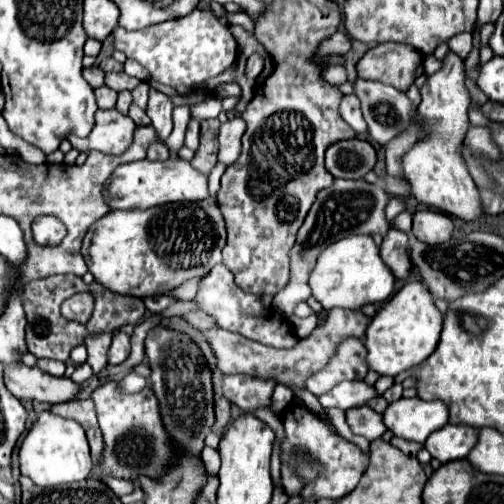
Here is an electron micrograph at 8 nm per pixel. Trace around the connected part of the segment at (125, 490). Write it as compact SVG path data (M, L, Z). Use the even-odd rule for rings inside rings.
M108 479L106 485L116 493L116 497L124 497L124 495L128 495L128 493L134 491L134 485L132 483L126 483L122 479Z

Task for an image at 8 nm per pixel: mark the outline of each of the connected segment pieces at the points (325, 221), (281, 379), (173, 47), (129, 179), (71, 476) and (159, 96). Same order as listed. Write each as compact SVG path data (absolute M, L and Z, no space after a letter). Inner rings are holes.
M334 179L334 183L326 189L322 189L316 195L316 201L312 209L308 211L304 225L298 231L296 243L290 249L290 281L288 285L274 295L272 307L280 311L286 319L294 315L294 307L302 301L306 301L312 293L308 287L308 277L312 273L312 267L316 265L318 255L332 243L350 237L350 235L372 235L380 233L386 235L390 229L386 217L384 217L384 207L388 203L388 193L380 183L366 183L362 179L358 181L348 181L348 179Z
M336 307L336 309L328 311L326 325L316 329L310 337L298 341L298 345L292 349L272 349L272 347L260 345L256 341L250 341L238 333L224 331L220 327L206 329L206 331L202 331L202 335L210 343L214 357L216 357L216 365L222 373L246 373L246 375L258 375L258 377L272 375L276 379L276 383L304 387L304 379L310 377L312 371L320 371L326 365L328 357L336 349L336 343L340 343L344 337L350 337L350 335L364 339L364 331L368 327L368 321L370 319L362 311L348 311L348 309Z
M196 9L190 15L174 21L150 25L140 31L128 31L122 27L114 31L114 49L122 51L128 59L134 59L142 67L146 67L154 81L170 87L194 87L220 75L236 61L236 47L238 45L228 27L224 27L212 15L212 11L202 9Z
M166 159L166 161L132 161L120 165L110 181L108 181L108 195L112 209L144 209L154 205L164 205L172 201L200 201L208 199L208 177L202 171L196 171L190 161L186 159Z
M44 411L22 441L20 447L22 475L30 477L40 487L56 487L86 479L90 469L92 469L92 457L90 457L86 431L82 429L82 425L78 421L62 419Z
M150 89L150 101L148 101L146 113L152 119L152 127L156 129L158 137L162 141L166 141L172 133L172 109L174 109L174 105L168 95Z

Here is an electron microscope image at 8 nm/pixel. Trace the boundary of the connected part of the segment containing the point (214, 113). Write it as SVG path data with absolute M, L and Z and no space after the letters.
M214 97L214 99L208 99L208 101L200 103L200 105L194 105L192 107L192 117L200 119L200 121L204 121L204 119L216 119L220 115L220 111L222 111L220 99Z

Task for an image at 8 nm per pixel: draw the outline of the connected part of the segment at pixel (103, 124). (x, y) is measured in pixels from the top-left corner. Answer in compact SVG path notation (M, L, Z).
M98 109L94 129L86 139L70 135L72 147L78 151L102 151L110 155L124 153L132 143L132 133L136 125L128 115L122 115L116 109Z

